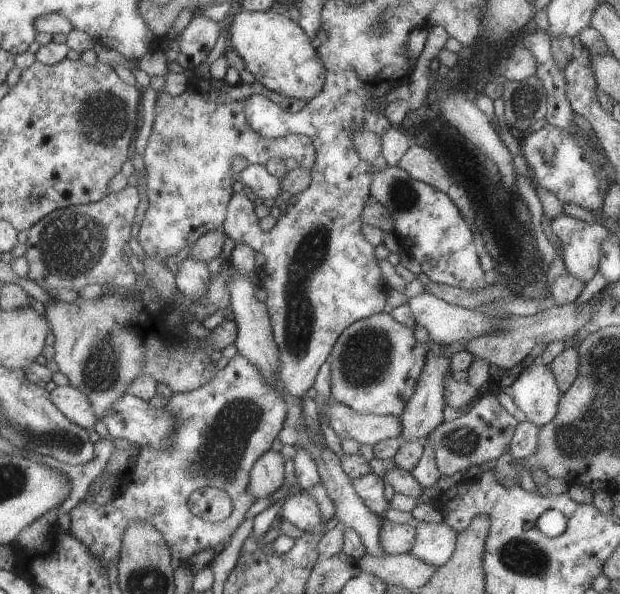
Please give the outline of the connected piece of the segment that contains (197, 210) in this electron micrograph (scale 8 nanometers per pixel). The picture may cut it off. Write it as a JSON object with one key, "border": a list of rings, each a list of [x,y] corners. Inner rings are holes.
{"border":[[[192,76],[186,85],[186,89],[174,97],[164,90],[156,93],[157,96],[153,99],[155,119],[143,156],[147,171],[149,206],[141,221],[137,239],[146,254],[157,257],[159,260],[164,259],[166,255],[175,255],[189,243],[196,243],[206,233],[224,230],[229,204],[234,197],[232,185],[237,177],[232,171],[232,161],[236,155],[245,157],[249,164],[264,166],[275,158],[293,159],[300,167],[311,172],[316,167],[318,159],[315,143],[310,136],[304,133],[286,132],[282,137],[268,139],[262,137],[247,118],[248,100],[258,94],[272,99],[282,109],[292,113],[298,113],[306,108],[308,103],[306,100],[286,97],[257,81],[252,84],[240,82],[238,85],[232,85],[226,79],[217,80],[212,77],[205,79]]]}

